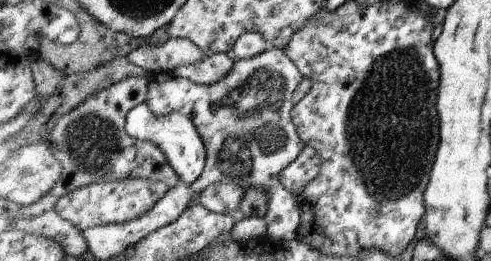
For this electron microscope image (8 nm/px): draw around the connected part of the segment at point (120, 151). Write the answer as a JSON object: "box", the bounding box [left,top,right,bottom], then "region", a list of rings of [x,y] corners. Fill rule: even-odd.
{"box":[28,76,182,218],"region":[[[132,76],[120,84],[98,91],[96,94],[90,94],[84,104],[80,104],[78,108],[59,120],[48,142],[52,146],[56,158],[64,164],[64,172],[60,182],[56,184],[56,188],[46,198],[42,198],[40,202],[36,203],[36,212],[30,212],[30,204],[28,204],[28,218],[36,218],[48,211],[56,211],[64,196],[70,196],[72,192],[79,191],[80,188],[88,188],[90,184],[96,184],[96,182],[118,182],[118,179],[146,178],[152,182],[164,182],[174,188],[182,182],[179,173],[168,160],[167,153],[158,144],[154,144],[152,140],[140,140],[127,130],[127,118],[131,114],[131,110],[148,100],[148,86],[150,86],[150,81],[146,76],[137,78]]]}

